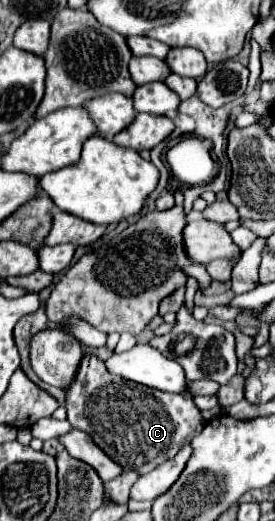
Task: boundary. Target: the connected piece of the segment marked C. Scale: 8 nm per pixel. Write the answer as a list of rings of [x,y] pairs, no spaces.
[[[91,352],[83,354],[73,382],[65,386],[65,406],[73,428],[87,432],[123,470],[139,470],[141,474],[173,458],[205,426],[205,418],[191,396],[163,394],[161,390],[119,378]]]

